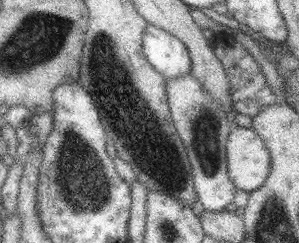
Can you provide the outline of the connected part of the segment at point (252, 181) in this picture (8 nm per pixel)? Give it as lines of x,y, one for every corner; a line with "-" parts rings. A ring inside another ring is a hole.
233,126
227,136
227,171
237,190
253,193
269,175
270,151
252,128

